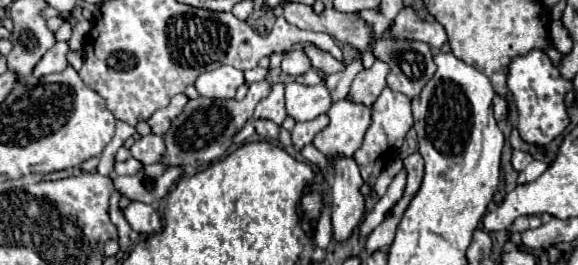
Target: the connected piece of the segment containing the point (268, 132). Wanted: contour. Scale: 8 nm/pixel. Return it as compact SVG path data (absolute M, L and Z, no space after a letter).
M256 119L256 121L252 121L252 125L256 127L256 133L262 139L270 139L270 141L278 139L278 125L272 123L270 119Z

